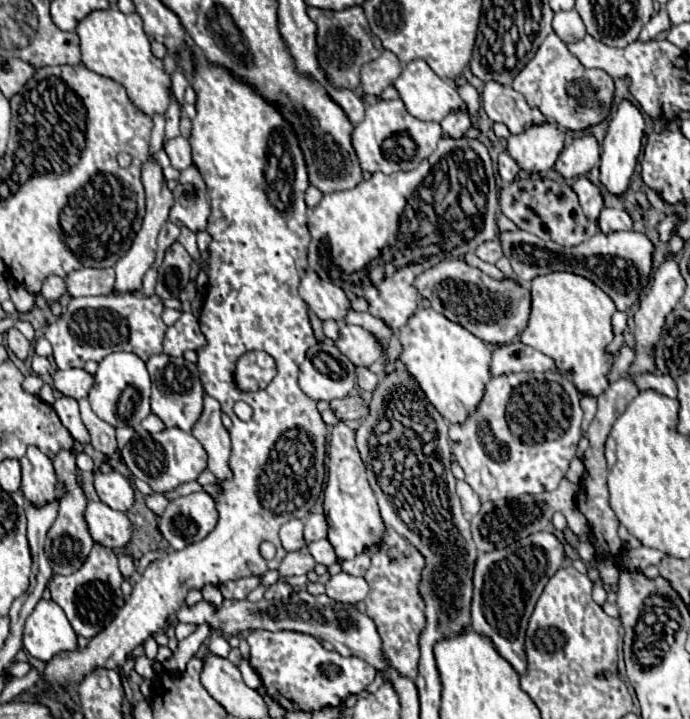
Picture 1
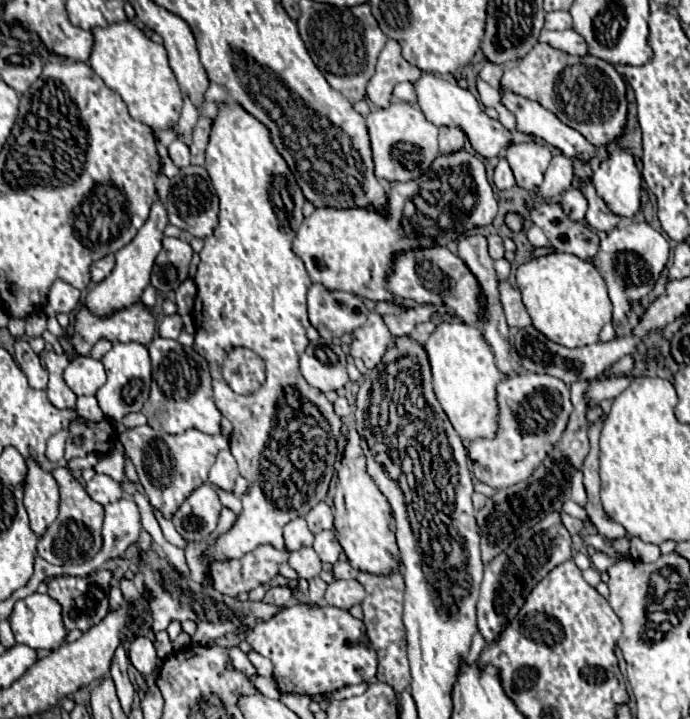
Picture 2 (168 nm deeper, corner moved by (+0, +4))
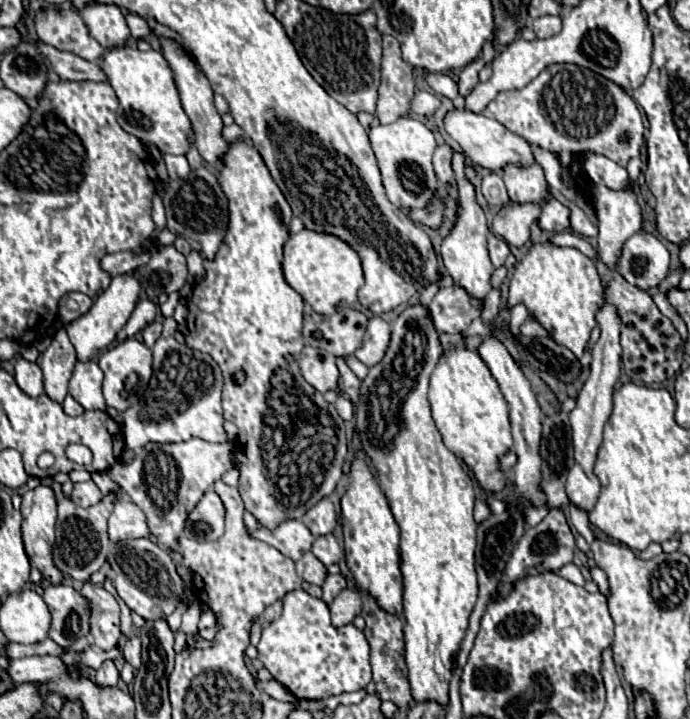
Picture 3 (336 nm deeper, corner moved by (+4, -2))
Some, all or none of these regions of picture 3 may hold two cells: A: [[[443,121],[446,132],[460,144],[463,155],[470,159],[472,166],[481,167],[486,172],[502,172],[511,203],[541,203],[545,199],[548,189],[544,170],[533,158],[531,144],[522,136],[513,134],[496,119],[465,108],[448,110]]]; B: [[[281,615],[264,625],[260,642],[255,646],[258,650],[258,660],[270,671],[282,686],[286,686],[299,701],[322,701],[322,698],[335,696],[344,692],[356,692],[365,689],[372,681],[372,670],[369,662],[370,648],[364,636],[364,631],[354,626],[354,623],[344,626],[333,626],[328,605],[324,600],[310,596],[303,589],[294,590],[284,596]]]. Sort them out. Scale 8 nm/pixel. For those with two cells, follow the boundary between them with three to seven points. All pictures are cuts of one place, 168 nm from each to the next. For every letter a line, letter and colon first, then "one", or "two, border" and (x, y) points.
A: two, border (534, 162), (527, 165), (509, 163), (502, 171)
B: one

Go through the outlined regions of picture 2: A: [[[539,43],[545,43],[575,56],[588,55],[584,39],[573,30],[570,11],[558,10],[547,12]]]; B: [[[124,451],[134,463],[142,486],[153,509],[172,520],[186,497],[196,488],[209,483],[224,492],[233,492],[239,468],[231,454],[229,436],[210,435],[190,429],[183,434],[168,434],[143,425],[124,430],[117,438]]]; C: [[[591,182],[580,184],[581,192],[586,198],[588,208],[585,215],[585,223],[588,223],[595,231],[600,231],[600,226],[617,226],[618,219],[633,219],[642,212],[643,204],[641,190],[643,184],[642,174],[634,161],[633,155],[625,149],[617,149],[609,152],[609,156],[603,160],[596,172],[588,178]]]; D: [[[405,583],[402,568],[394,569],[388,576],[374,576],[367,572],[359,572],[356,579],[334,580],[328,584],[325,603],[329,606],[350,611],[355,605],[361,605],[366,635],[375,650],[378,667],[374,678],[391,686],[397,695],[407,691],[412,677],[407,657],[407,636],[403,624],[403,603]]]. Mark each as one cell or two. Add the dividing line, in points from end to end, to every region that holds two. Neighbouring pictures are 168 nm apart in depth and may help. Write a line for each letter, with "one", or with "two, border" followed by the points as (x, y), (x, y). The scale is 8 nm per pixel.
A: two, border (543, 29), (558, 30), (572, 29)
B: two, border (228, 449), (221, 450), (215, 456), (215, 460), (208, 470), (207, 482)
C: two, border (591, 182), (590, 184), (597, 195), (618, 218)
D: two, border (357, 579), (365, 592), (360, 602), (361, 604)

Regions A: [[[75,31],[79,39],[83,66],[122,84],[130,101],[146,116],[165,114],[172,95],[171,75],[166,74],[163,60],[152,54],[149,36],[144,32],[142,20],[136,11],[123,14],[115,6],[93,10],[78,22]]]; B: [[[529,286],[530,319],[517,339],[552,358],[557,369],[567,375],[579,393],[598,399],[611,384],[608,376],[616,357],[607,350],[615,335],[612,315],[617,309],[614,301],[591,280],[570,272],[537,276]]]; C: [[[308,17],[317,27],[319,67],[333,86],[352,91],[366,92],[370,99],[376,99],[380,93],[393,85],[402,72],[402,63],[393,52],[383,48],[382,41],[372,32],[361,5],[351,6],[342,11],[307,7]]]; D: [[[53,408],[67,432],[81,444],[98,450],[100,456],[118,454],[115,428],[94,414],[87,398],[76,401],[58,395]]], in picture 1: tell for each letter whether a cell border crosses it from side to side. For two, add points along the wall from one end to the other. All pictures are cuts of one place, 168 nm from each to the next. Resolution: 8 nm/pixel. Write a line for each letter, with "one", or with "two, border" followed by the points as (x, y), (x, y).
A: one
B: one
C: two, border (384, 49), (377, 57), (366, 62), (359, 69), (358, 86), (360, 89)
D: two, border (78, 401), (81, 422), (89, 438), (88, 445)

